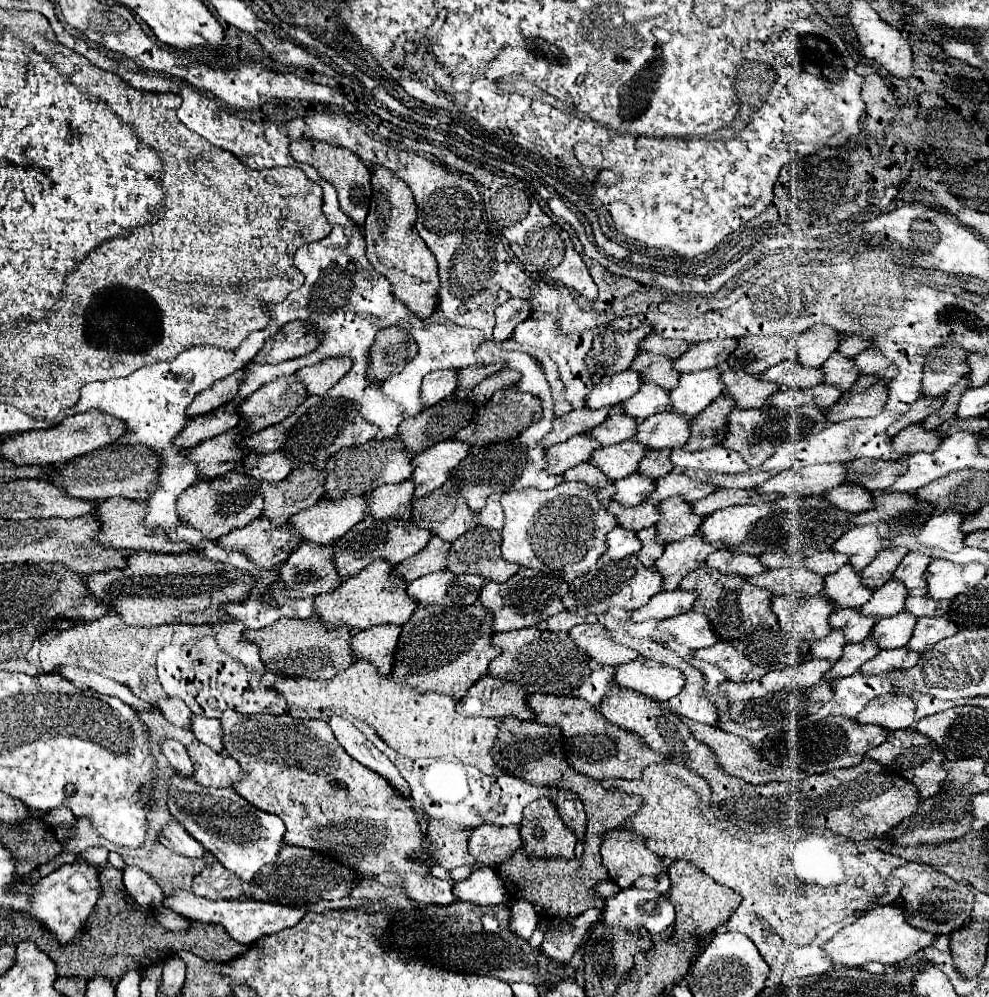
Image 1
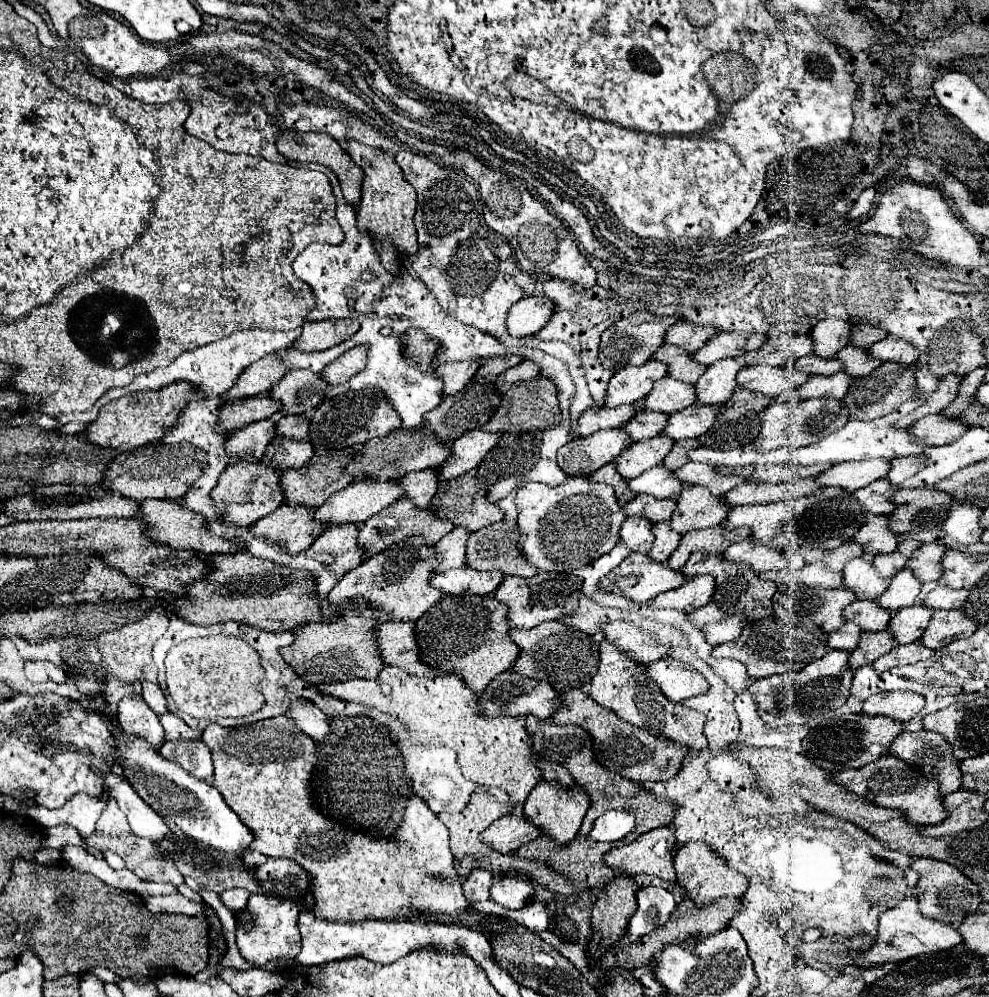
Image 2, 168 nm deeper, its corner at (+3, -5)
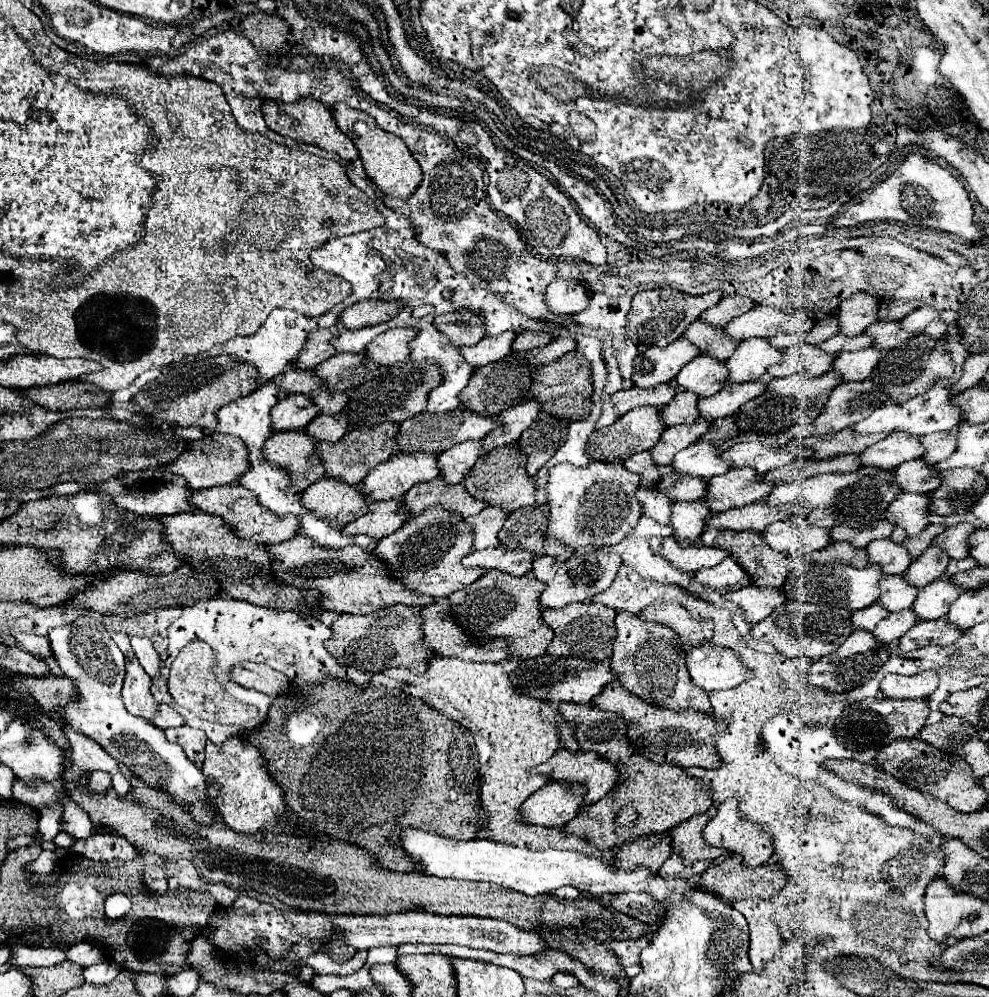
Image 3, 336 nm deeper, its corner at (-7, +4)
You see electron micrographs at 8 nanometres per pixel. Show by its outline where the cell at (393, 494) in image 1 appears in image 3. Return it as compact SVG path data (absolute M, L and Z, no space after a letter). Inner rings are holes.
M468 440L468 442L452 446L450 450L438 454L440 476L448 484L460 484L466 472L472 468L472 464L478 460L478 456L482 456L478 440Z

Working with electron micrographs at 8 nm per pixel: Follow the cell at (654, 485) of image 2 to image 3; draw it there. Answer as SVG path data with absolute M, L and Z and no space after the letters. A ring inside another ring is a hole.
M696 442L680 450L664 470L670 470L672 474L688 474L688 476L708 480L712 476L718 476L730 470L728 462L722 462L720 452L722 452L720 446Z

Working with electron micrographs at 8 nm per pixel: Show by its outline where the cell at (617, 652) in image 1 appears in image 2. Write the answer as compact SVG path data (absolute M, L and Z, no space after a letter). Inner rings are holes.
M632 621L608 623L602 629L602 633L612 643L618 643L622 653L630 655L632 659L636 659L640 663L654 663L658 659L664 659L668 655L668 651L670 651L670 647L660 643L656 639L656 635L640 629Z

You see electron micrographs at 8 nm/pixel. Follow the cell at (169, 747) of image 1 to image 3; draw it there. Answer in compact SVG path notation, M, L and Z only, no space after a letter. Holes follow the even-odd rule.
M126 658L126 678L122 686L122 698L128 712L138 714L146 720L152 720L156 716L160 704L152 696L150 688L152 688L152 678L144 674L144 668L136 662L136 658L134 660Z

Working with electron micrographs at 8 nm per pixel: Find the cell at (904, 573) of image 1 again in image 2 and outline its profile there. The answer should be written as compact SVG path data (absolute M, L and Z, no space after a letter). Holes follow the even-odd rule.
M938 543L922 545L918 551L912 553L906 567L918 573L918 579L922 579L922 583L936 581L942 575L942 555L944 553L946 553L946 545L938 545Z

